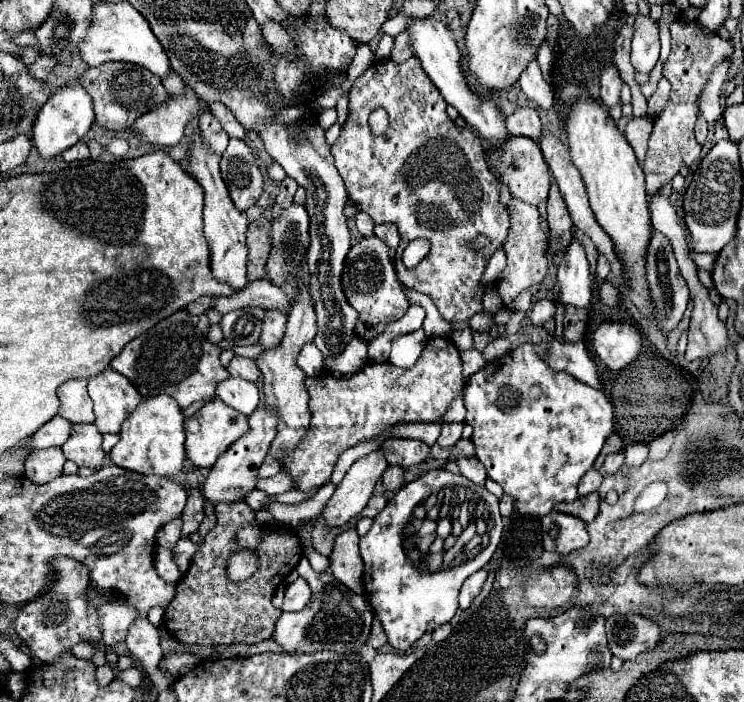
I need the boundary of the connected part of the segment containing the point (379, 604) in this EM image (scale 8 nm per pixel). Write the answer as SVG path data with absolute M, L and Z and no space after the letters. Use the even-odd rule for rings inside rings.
M436 468L430 470L416 480L404 484L386 504L384 510L380 510L374 520L372 528L368 530L366 536L360 538L360 556L364 562L364 590L368 596L368 602L372 606L374 618L380 620L388 644L398 650L406 652L422 634L434 632L440 624L446 624L452 620L452 616L458 610L458 592L462 582L484 568L494 550L500 544L502 536L502 518L498 512L498 498L490 494L484 486L472 484L462 474L454 474L446 468ZM466 502L468 506L486 506L490 514L490 542L488 546L472 560L450 568L450 570L438 570L438 572L426 572L426 558L422 558L428 548L420 548L422 544L426 546L430 538L424 536L434 536L434 530L430 530L430 522L446 516L450 512L450 506ZM420 550L420 556L418 556Z

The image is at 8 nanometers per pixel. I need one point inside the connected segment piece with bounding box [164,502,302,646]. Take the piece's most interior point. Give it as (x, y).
(208, 609)

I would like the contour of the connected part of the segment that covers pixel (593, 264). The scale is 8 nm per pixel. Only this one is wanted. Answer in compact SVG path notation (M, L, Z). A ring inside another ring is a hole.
M574 229L573 236L577 238L585 247L587 259L589 261L590 265L590 272L591 272L591 290L592 292L594 291L593 289L593 284L594 284L594 275L596 273L596 268L597 268L597 262L598 262L598 256L599 253L597 252L597 248L591 241L591 239L585 235L582 231L579 229Z

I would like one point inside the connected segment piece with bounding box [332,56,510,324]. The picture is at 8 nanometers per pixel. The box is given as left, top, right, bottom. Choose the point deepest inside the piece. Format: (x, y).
(428, 177)

